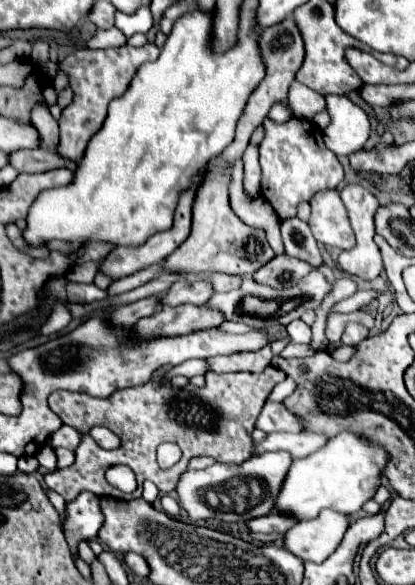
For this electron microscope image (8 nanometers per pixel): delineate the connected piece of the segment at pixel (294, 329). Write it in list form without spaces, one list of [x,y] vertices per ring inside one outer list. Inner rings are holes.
[[[301,319],[291,321],[287,325],[287,333],[289,333],[291,341],[295,341],[295,343],[305,343],[305,345],[311,343],[311,327],[305,325]]]

